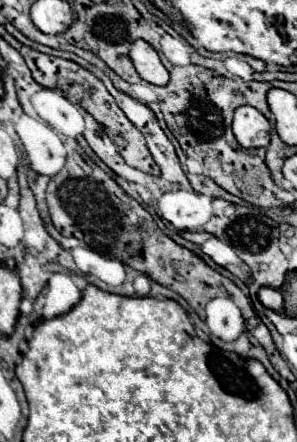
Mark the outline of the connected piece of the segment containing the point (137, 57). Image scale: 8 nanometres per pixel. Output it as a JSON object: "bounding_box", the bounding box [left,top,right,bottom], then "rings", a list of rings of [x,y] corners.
{"bounding_box":[129,39,169,85],"rings":[[[143,39],[133,41],[129,57],[141,75],[141,79],[153,83],[153,85],[167,85],[169,83],[169,71],[163,67],[157,51]]]}

